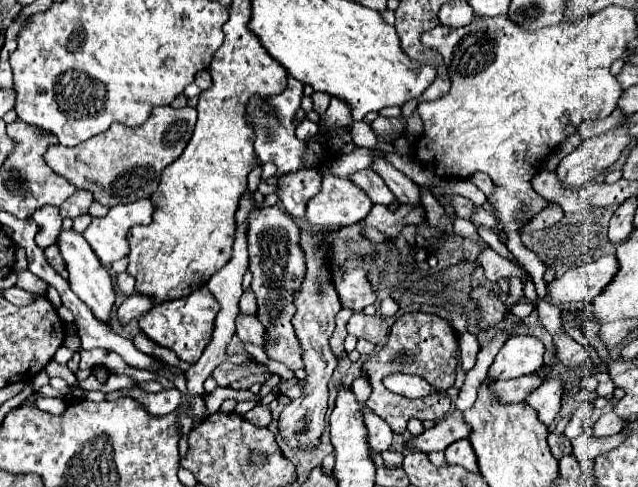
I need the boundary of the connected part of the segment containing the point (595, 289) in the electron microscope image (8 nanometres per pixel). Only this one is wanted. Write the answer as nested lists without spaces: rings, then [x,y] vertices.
[[[605,255],[589,265],[575,267],[567,271],[563,277],[555,277],[555,281],[547,287],[547,299],[553,305],[587,305],[605,289],[613,275],[617,273],[617,257]]]

